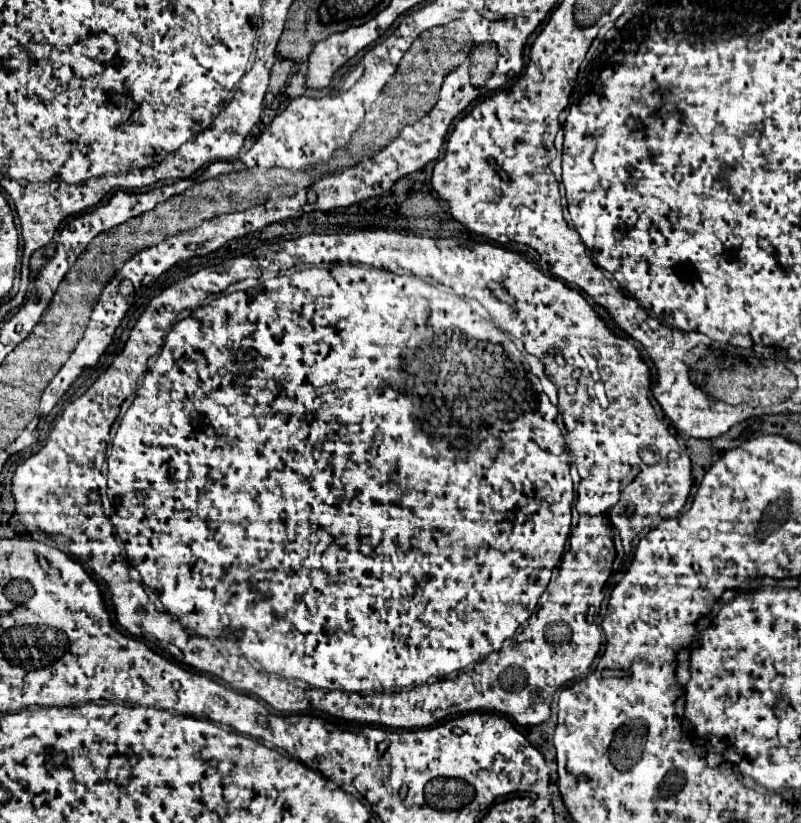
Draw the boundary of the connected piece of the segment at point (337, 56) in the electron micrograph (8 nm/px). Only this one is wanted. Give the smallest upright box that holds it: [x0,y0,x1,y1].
[307,19,383,89]

